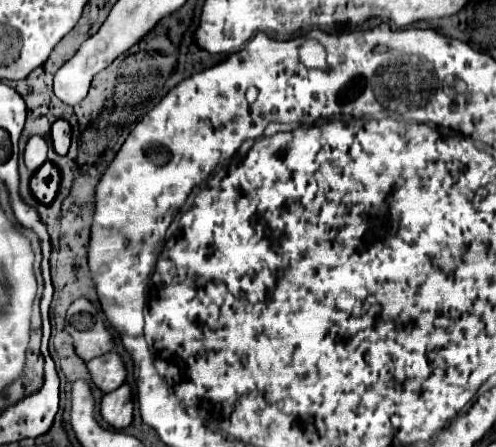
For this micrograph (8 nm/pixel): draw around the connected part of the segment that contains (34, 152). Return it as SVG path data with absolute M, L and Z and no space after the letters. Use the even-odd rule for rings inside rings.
M33 135L27 141L23 159L25 159L25 165L29 171L37 171L47 161L47 141L41 135Z

